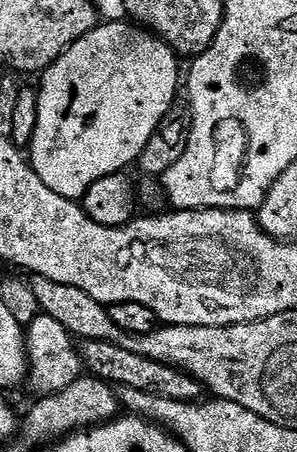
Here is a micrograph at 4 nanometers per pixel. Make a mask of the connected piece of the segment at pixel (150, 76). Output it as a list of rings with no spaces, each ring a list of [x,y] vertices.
[[[127,20],[100,23],[86,35],[82,35],[82,39],[75,41],[49,69],[44,70],[39,78],[41,81],[40,85],[38,84],[38,127],[34,127],[34,137],[30,146],[32,169],[38,175],[38,179],[42,179],[42,183],[46,183],[46,187],[50,187],[50,191],[71,201],[79,202],[84,199],[80,197],[87,195],[91,185],[92,188],[99,186],[102,179],[123,174],[127,165],[135,166],[140,160],[146,143],[150,143],[154,131],[160,126],[164,116],[177,104],[176,88],[179,85],[181,88],[182,85],[182,69],[180,73],[179,63],[181,64],[178,54],[166,42],[160,40],[155,33],[139,24],[129,23]]]

